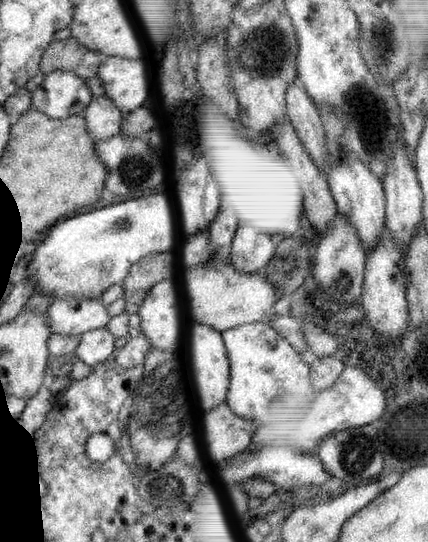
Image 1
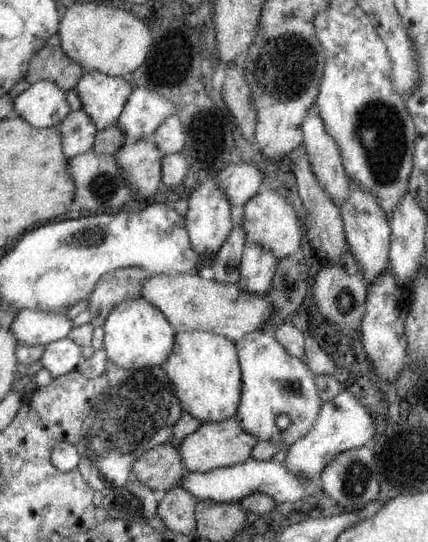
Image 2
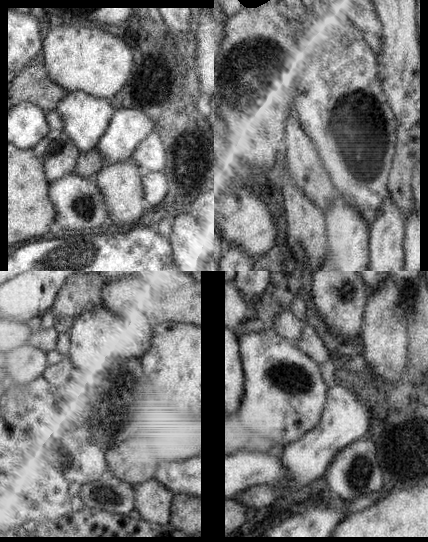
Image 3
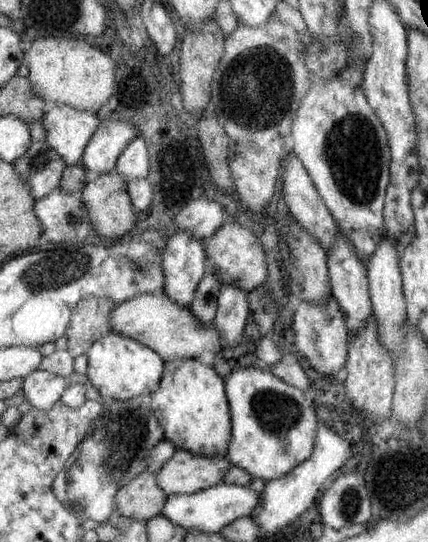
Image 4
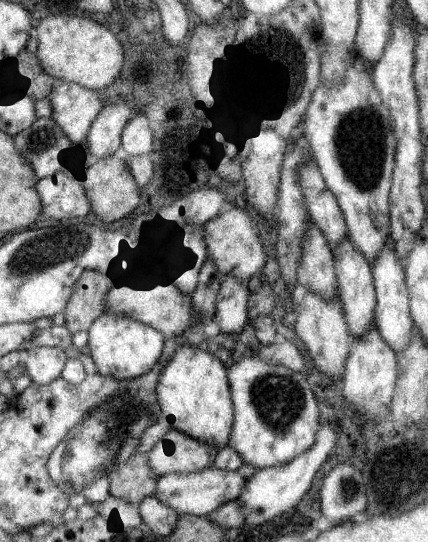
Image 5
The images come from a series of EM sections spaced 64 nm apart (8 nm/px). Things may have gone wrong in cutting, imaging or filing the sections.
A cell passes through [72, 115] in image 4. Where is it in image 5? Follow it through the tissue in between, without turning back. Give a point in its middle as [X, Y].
[74, 109]

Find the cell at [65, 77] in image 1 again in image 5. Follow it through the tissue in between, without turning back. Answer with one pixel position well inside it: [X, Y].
[14, 112]

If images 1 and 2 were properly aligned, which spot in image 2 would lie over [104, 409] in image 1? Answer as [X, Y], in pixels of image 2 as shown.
[69, 419]

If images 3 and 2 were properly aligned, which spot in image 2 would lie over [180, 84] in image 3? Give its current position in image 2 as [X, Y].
[195, 66]

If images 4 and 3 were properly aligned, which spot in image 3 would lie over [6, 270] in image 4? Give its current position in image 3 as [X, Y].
[12, 258]

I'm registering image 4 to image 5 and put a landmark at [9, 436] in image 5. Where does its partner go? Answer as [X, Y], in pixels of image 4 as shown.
[12, 463]

